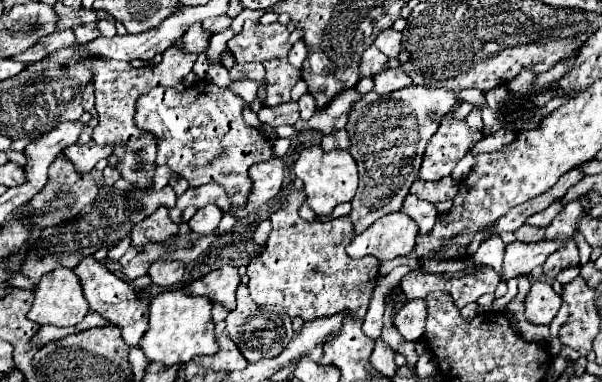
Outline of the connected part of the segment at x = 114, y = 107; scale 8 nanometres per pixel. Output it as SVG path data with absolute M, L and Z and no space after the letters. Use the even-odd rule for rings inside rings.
M168 47L162 55L162 61L148 69L148 67L132 67L130 63L122 61L110 61L110 59L86 59L84 65L88 65L94 71L94 87L96 87L96 111L98 111L98 127L94 127L94 141L96 143L112 143L114 145L114 157L108 157L108 161L120 169L122 177L128 179L132 185L138 185L140 189L152 189L152 175L154 175L154 161L156 161L156 139L150 137L150 133L142 133L134 125L134 109L138 97L148 93L150 89L164 85L174 89L184 89L182 77L192 71L192 65L196 61L196 55L188 55L180 51L178 47Z

